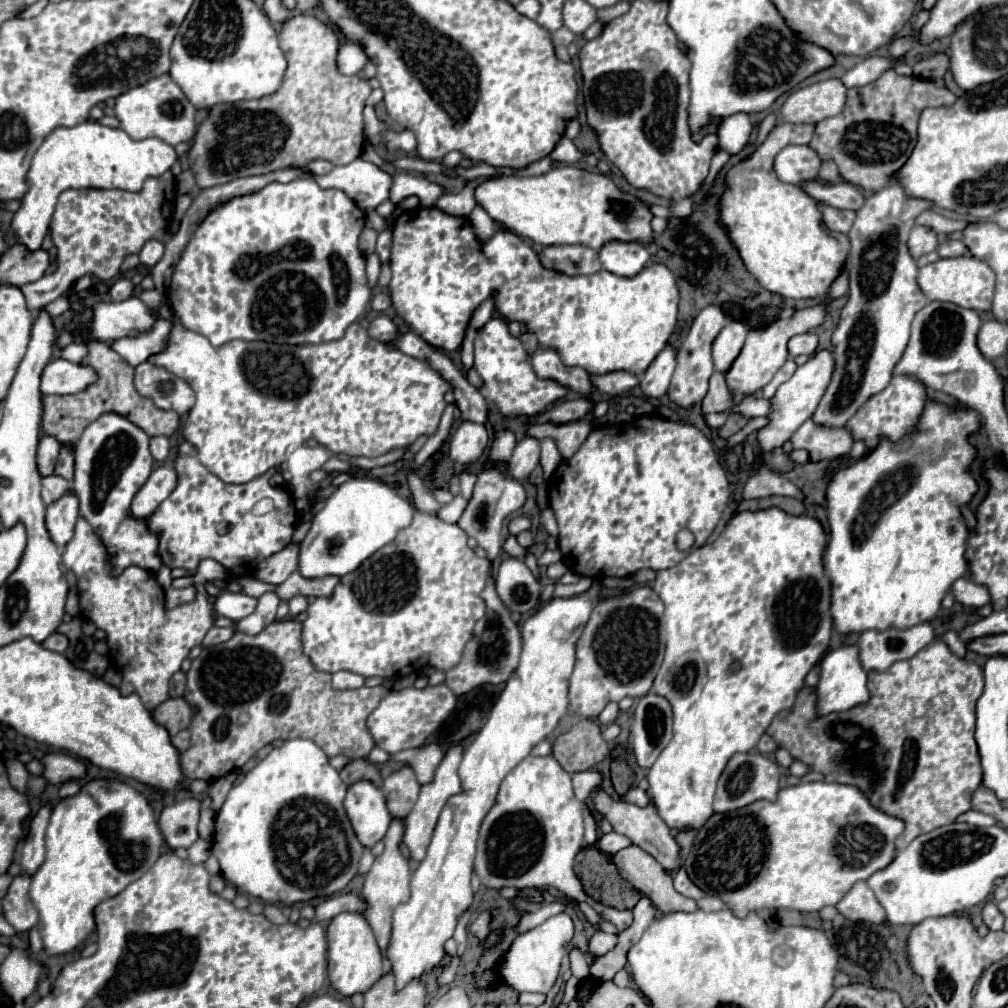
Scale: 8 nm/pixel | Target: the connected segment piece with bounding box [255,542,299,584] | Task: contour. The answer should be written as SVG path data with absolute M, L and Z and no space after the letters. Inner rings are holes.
M289 542L281 552L273 554L269 560L261 562L255 572L255 578L263 580L263 582L271 582L271 584L283 582L291 572L297 570L297 548L299 548L299 544Z

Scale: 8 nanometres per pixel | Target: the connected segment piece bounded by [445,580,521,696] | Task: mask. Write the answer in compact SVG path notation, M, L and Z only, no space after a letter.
M493 580L487 582L487 588L483 590L481 596L487 602L487 614L483 620L477 622L475 634L473 634L471 642L467 642L461 662L455 668L445 672L445 684L449 684L449 688L453 690L455 696L467 694L469 690L473 690L475 686L481 686L481 684L507 682L519 662L521 632L519 632L517 624L513 622L511 612L501 604L501 598L495 592Z

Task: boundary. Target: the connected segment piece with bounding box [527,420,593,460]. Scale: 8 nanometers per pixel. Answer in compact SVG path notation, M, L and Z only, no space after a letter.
M577 420L577 422L569 422L569 424L543 422L543 424L533 424L527 430L527 434L537 438L537 440L553 438L557 442L557 448L559 448L561 456L567 460L585 442L585 438L589 436L591 428L593 428L593 424L589 420Z

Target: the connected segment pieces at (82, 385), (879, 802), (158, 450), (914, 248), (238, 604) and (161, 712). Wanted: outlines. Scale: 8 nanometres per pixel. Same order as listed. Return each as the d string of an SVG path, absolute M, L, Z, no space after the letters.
M53 360L45 366L41 378L43 394L77 394L89 388L97 380L97 372L87 364L75 364L69 360Z
M933 640L929 646L925 646L921 652L917 652L913 658L895 662L885 672L869 672L869 694L871 696L869 696L869 700L865 704L857 704L857 708L849 708L849 712L831 712L829 716L819 716L817 710L815 710L817 708L815 688L803 688L797 694L795 706L789 708L787 712L783 710L783 712L779 712L775 716L775 720L767 728L767 734L771 734L781 748L787 748L789 754L795 760L803 762L811 772L823 774L823 780L825 782L839 782L839 784L857 786L877 810L881 810L881 812L885 812L889 816L895 816L895 818L903 820L905 822L905 832L901 834L901 838L897 838L897 850L901 850L913 838L917 838L917 836L921 836L925 832L931 832L933 828L951 824L951 822L957 820L957 816L973 810L971 798L973 798L973 792L979 788L981 776L983 776L981 764L979 764L979 754L977 754L977 744L975 744L975 738L973 738L973 732L975 732L975 702L981 696L981 692L983 692L983 672L981 672L981 668L975 662L965 660L965 658L959 658L957 654L953 654L943 640Z
M153 436L149 448L151 448L153 458L157 462L163 462L167 458L167 454L169 454L169 438L167 436Z
M915 226L915 228L911 230L909 242L907 242L909 252L911 252L911 256L913 256L915 260L921 258L923 254L933 252L933 250L937 248L937 244L939 244L937 234L935 234L931 228L927 228L927 226Z
M223 592L217 596L217 602L215 602L215 612L233 620L233 622L239 622L243 620L245 616L249 616L257 606L257 598L251 598L243 592Z
M169 698L153 710L153 718L163 724L171 736L191 724L195 708L185 698Z

